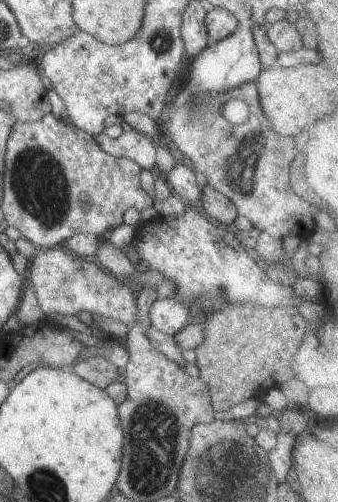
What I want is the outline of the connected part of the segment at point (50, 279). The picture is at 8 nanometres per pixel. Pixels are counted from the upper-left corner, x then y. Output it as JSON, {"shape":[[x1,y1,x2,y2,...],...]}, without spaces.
{"shape":[[63,246,56,248,37,248,35,256,30,260,26,276,28,281,34,285,38,303,46,315,45,320,48,320,51,313,77,315,80,311,87,311,95,317,96,321,98,319,108,318,130,327,132,324,135,324,139,316,136,307,137,293,132,291,129,283,118,281,108,272,104,273,98,265,85,261,83,257,72,255]]}

